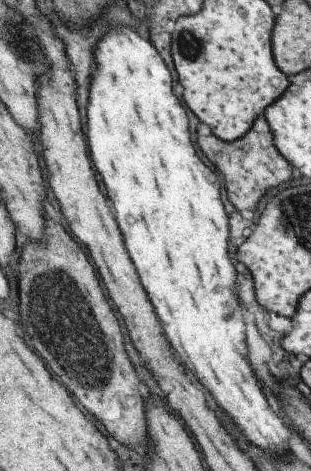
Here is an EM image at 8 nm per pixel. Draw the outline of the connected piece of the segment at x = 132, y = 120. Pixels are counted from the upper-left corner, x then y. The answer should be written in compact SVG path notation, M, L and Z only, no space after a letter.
M112 25L108 33L100 37L94 57L96 73L90 81L88 97L90 159L102 177L126 249L162 321L164 333L184 365L210 391L218 407L222 407L244 435L250 437L250 443L270 451L286 451L290 429L282 417L272 411L268 399L258 387L256 375L250 367L248 347L244 345L244 321L240 305L232 293L236 271L226 255L226 237L230 229L220 201L220 185L216 187L216 175L194 151L186 111L172 93L172 73L156 47L128 25Z

